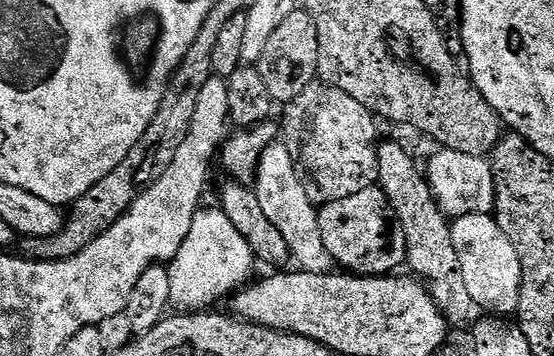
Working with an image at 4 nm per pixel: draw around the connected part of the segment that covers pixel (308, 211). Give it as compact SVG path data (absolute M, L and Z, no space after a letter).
M275 142L264 150L258 167L258 178L252 187L258 193L260 206L263 207L268 222L272 222L272 226L284 234L284 242L288 242L290 255L294 262L298 262L297 267L304 272L326 274L335 267L335 262L328 250L324 250L324 238L320 238L318 225L318 208L310 201L310 196L306 193L307 185L304 180L302 185L301 179L303 177L293 154L285 143Z

